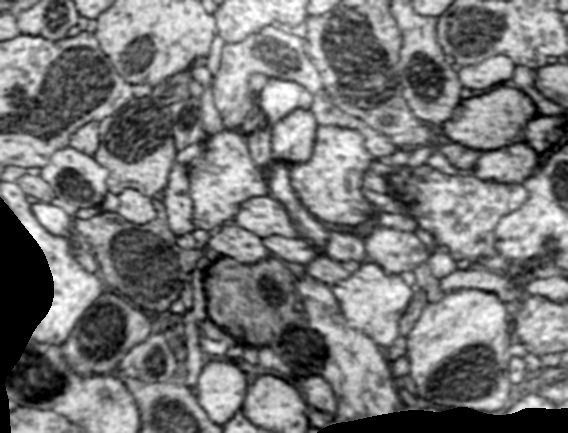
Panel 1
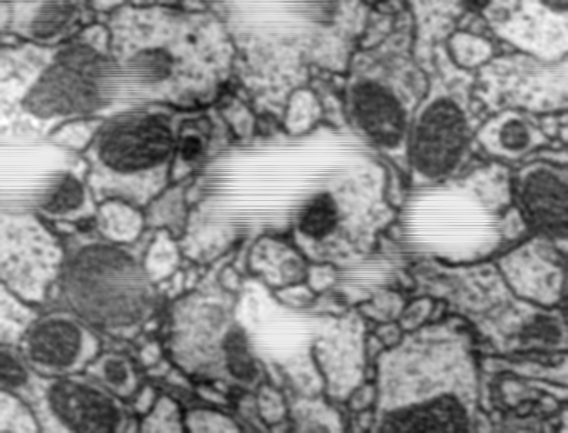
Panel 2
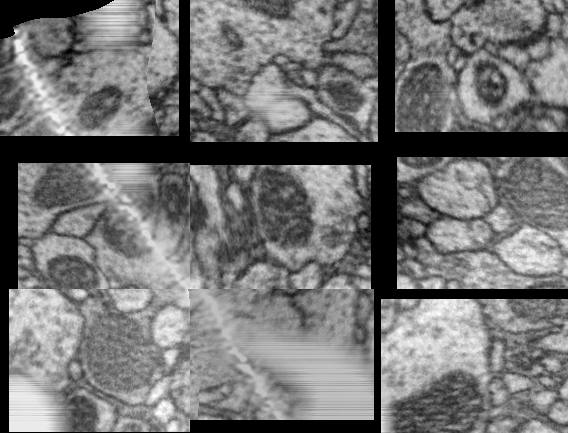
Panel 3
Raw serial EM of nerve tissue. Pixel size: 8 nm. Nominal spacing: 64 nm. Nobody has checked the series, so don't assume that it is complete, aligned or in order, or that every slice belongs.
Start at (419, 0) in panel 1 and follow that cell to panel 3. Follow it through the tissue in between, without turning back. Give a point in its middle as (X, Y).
(442, 4)

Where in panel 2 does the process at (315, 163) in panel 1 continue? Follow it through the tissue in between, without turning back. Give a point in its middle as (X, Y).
(336, 219)

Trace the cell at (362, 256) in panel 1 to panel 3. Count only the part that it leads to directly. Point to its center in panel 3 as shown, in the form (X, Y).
(306, 282)

